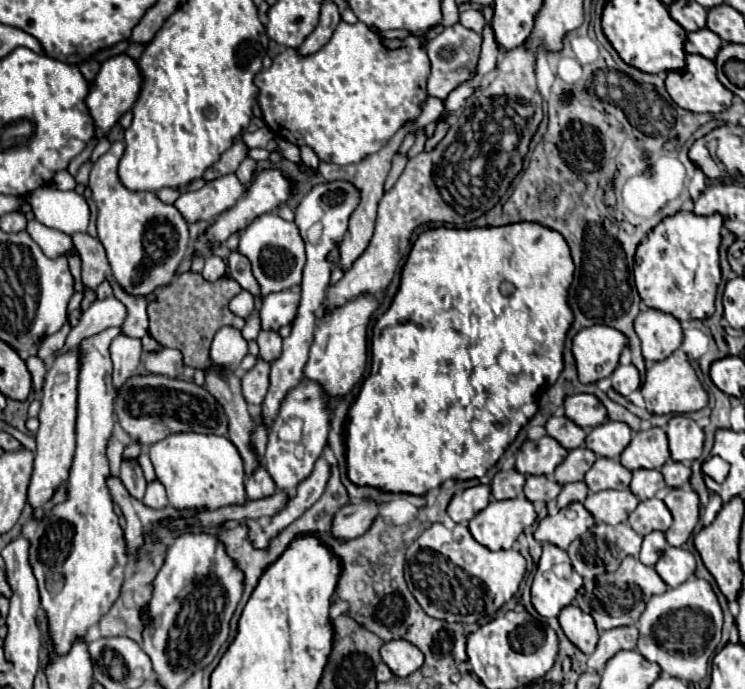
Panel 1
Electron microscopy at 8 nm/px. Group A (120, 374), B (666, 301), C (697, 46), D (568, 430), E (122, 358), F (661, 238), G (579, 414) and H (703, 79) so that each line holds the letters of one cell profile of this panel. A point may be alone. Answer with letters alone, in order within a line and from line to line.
A E
B F
C
D
G
H

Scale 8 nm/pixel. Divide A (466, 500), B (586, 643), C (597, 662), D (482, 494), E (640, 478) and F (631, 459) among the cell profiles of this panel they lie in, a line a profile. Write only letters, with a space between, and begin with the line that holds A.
A D
B
C
E
F

